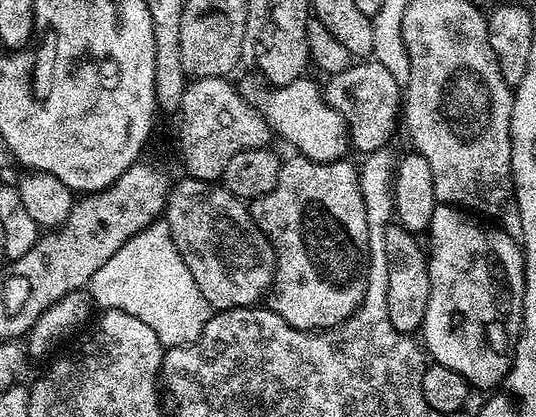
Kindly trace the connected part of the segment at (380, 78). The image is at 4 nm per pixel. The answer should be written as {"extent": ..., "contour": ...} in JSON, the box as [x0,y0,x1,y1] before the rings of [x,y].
{"extent":[324,61,403,153],"contour":[[[357,61],[343,73],[328,76],[324,84],[325,102],[345,118],[345,126],[349,129],[349,142],[354,152],[368,153],[380,147],[389,147],[389,138],[393,130],[399,127],[399,116],[403,111],[403,87],[393,76],[393,71],[385,63],[369,63],[373,61]]]}

